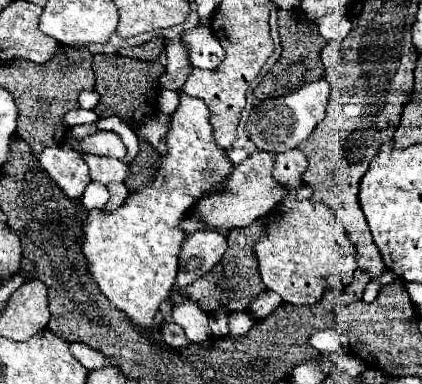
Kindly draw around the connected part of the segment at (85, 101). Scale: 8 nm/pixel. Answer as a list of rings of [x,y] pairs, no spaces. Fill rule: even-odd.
[[[83,90],[83,92],[79,94],[79,104],[81,104],[81,108],[95,108],[97,102],[99,102],[99,96],[97,96],[95,90]]]

